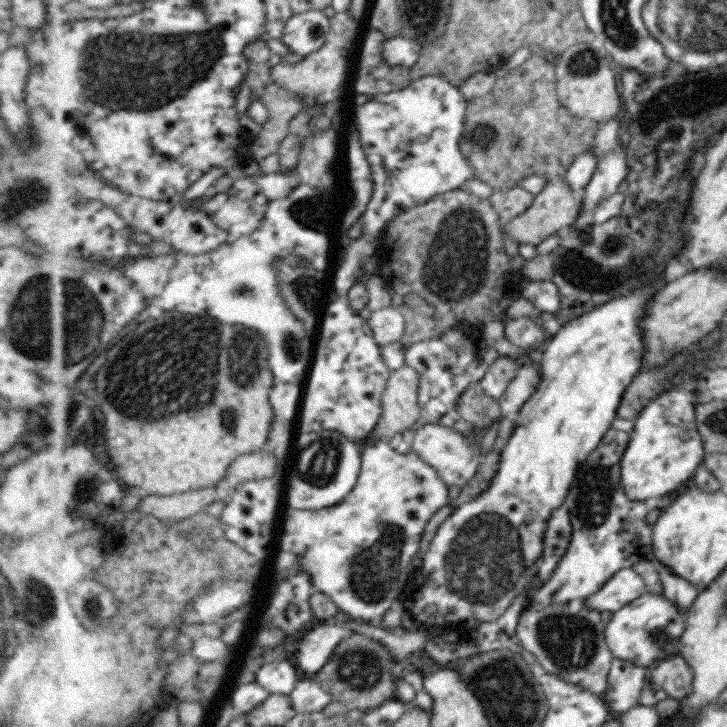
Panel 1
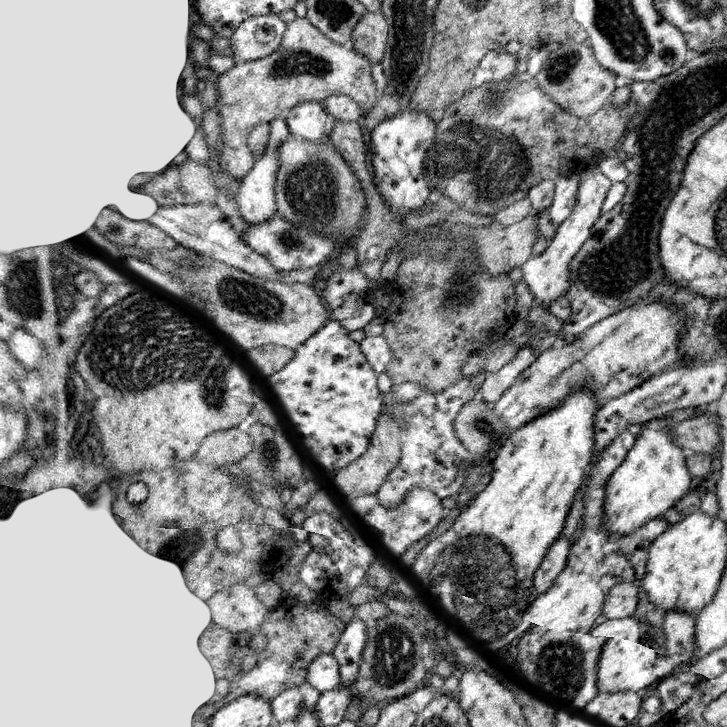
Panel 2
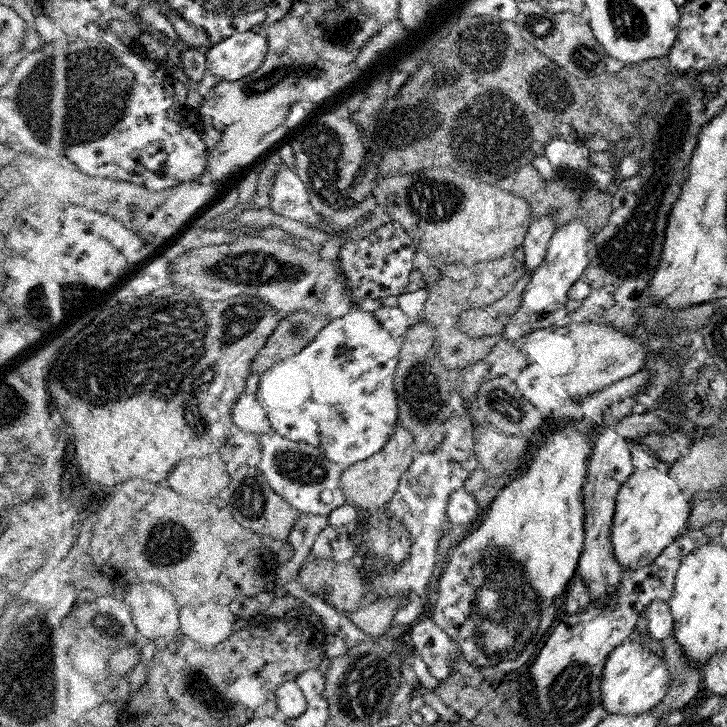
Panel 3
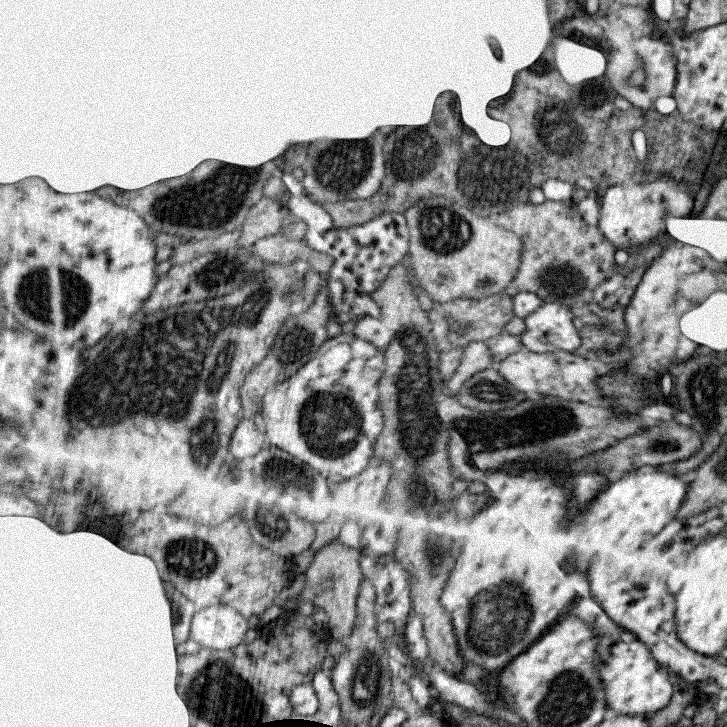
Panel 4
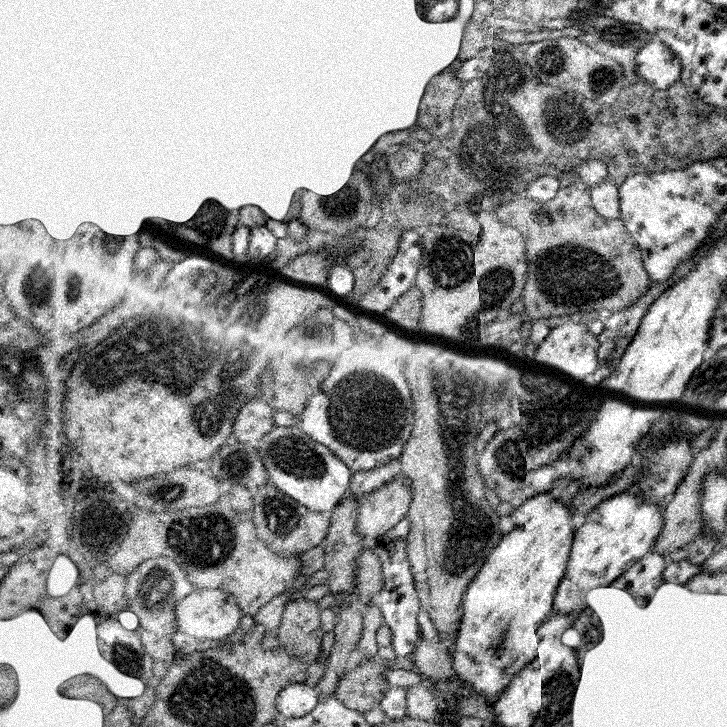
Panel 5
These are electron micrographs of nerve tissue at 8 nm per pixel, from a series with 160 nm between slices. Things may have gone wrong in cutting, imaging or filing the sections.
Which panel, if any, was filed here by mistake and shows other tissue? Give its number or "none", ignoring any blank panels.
none

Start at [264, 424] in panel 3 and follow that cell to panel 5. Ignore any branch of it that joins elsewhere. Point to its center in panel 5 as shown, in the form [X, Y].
[258, 420]

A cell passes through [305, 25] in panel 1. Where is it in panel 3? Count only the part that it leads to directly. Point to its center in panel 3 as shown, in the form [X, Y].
[240, 57]

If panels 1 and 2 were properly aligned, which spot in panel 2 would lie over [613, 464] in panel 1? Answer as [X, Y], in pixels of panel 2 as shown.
[610, 470]

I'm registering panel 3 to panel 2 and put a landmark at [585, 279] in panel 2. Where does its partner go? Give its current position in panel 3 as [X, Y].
[593, 262]

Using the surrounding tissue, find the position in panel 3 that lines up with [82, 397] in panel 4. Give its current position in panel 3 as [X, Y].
[57, 365]

